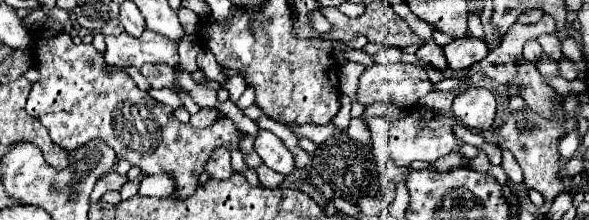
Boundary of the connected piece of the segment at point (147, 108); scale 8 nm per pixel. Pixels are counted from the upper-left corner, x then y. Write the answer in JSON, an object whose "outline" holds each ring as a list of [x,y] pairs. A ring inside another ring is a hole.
{"outline":[[[64,32],[52,36],[52,38],[44,38],[42,34],[40,36],[32,34],[32,36],[34,36],[32,50],[34,50],[34,58],[36,58],[36,68],[40,70],[40,78],[32,84],[26,112],[42,122],[42,126],[50,132],[52,142],[58,144],[60,148],[76,150],[92,138],[102,138],[108,146],[112,146],[116,150],[118,158],[128,160],[132,166],[138,166],[142,172],[146,172],[146,174],[162,174],[162,172],[174,174],[174,178],[178,182],[178,190],[176,190],[174,198],[186,198],[196,190],[198,176],[204,172],[204,164],[208,162],[214,148],[218,148],[218,146],[228,148],[228,150],[238,148],[240,132],[232,124],[230,118],[224,116],[204,130],[194,128],[190,124],[182,124],[174,116],[170,106],[160,104],[148,92],[142,92],[124,70],[106,72],[104,58],[94,46],[90,46],[90,44],[76,46],[72,42],[72,38]]]}

